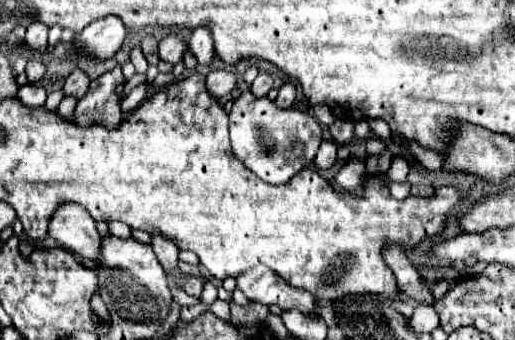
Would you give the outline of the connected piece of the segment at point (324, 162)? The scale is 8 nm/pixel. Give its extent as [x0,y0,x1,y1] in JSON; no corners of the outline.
[314,141,338,171]

